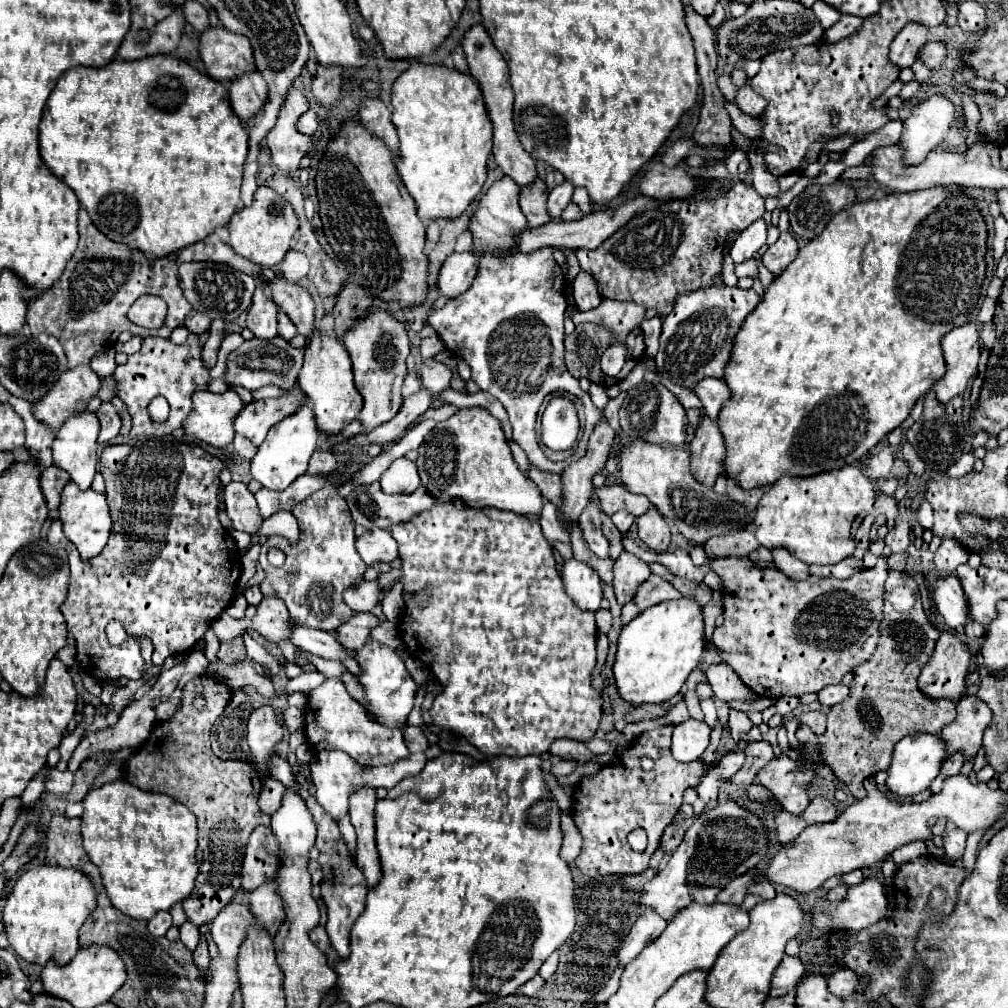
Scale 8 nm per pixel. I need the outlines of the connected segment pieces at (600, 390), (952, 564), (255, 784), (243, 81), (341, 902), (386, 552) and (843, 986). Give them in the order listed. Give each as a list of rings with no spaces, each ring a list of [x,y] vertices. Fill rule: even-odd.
[[[591,385],[589,387],[589,395],[591,395],[591,401],[595,403],[595,407],[597,409],[605,409],[607,407],[607,403],[609,403],[609,397],[607,397],[607,393],[605,393],[605,387],[601,387],[601,385]]]
[[[941,541],[939,549],[935,551],[933,563],[939,573],[955,573],[959,565],[967,563],[967,557],[967,549],[963,549],[963,545],[959,545],[957,541]]]
[[[207,673],[191,679],[181,691],[181,703],[179,703],[177,713],[167,721],[159,721],[155,725],[155,729],[151,731],[149,739],[145,741],[143,753],[131,753],[131,757],[127,759],[127,765],[125,765],[125,781],[129,781],[131,785],[135,785],[143,791],[157,791],[157,793],[171,795],[177,801],[181,801],[185,807],[189,807],[189,811],[197,817],[197,823],[199,823],[199,847],[197,847],[199,873],[197,873],[193,891],[183,899],[183,909],[185,909],[189,921],[193,921],[195,925],[213,921],[217,917],[217,913],[227,903],[231,903],[235,893],[241,889],[241,865],[243,865],[243,857],[245,857],[243,851],[247,847],[247,841],[257,825],[271,823],[271,817],[261,813],[261,809],[257,805],[259,793],[263,789],[263,781],[261,781],[261,775],[257,773],[257,769],[247,761],[237,761],[237,759],[223,761],[211,749],[211,739],[209,739],[211,727],[223,713],[223,707],[227,707],[229,699],[231,699],[231,689],[225,685],[225,681],[215,679],[213,675],[207,675]],[[197,693],[205,695],[205,699],[207,699],[205,711],[193,709],[193,697]]]
[[[259,71],[251,73],[251,77],[239,77],[239,81],[229,85],[231,107],[241,121],[251,121],[259,111],[263,111],[267,97],[267,83]]]
[[[315,797],[307,799],[307,809],[313,815],[313,821],[317,825],[317,849],[321,851],[319,855],[319,865],[323,869],[323,883],[321,883],[321,897],[327,905],[327,935],[331,939],[331,945],[335,947],[335,951],[339,953],[339,957],[347,957],[349,955],[349,935],[351,935],[351,927],[355,925],[355,921],[359,919],[359,913],[365,911],[365,901],[367,901],[367,883],[363,873],[359,873],[357,865],[351,861],[349,849],[337,829],[337,825],[331,821],[331,817],[327,817],[327,813],[323,813],[321,805],[315,801]]]
[[[371,529],[363,537],[357,539],[357,553],[367,565],[373,565],[377,561],[391,563],[395,557],[399,557],[397,541],[391,537],[385,529]]]
[[[841,969],[841,971],[835,971],[833,975],[827,977],[827,985],[831,987],[831,993],[835,993],[839,997],[851,997],[853,993],[857,993],[861,979],[855,971]]]

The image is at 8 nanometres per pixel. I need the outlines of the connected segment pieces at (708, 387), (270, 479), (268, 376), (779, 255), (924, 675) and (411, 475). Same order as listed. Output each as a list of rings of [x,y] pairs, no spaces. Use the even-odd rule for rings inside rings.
[[[703,379],[693,391],[701,399],[701,405],[711,419],[717,419],[721,407],[731,399],[729,387],[723,379]]]
[[[303,399],[297,413],[285,417],[277,425],[273,425],[271,431],[267,433],[267,439],[261,443],[259,451],[251,459],[253,479],[257,479],[267,489],[275,489],[275,491],[287,489],[299,475],[303,475],[307,471],[307,463],[309,463],[313,451],[317,449],[317,439],[319,439],[319,431],[317,431],[317,423],[313,417],[311,401]]]
[[[273,337],[273,339],[251,339],[245,341],[239,349],[229,353],[227,359],[227,385],[241,385],[245,389],[261,389],[265,385],[275,385],[281,389],[293,389],[297,385],[299,371],[303,367],[303,351],[295,349],[289,341],[283,337]]]
[[[783,207],[777,225],[780,231],[780,237],[777,239],[777,243],[773,243],[773,245],[761,255],[763,265],[765,265],[775,277],[785,271],[785,267],[795,259],[795,255],[797,255],[797,251],[799,251],[797,239],[789,233],[789,225],[787,207]]]
[[[941,631],[935,651],[919,675],[919,689],[929,697],[957,701],[965,695],[965,675],[971,661],[971,649],[951,631]]]
[[[399,457],[381,475],[379,483],[383,493],[397,495],[397,493],[413,493],[421,485],[421,479],[417,473],[417,465],[405,457]]]

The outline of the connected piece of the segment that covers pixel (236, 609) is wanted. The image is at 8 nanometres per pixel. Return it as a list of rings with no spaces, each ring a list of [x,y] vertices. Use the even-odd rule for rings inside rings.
[[[240,593],[237,595],[238,596],[235,596],[225,611],[227,614],[231,614],[231,616],[236,619],[242,619],[245,616],[245,610],[248,606],[248,603],[243,594]]]

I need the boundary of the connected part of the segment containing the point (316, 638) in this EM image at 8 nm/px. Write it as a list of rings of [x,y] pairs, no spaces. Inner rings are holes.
[[[291,619],[291,625],[293,625],[291,641],[295,647],[301,647],[313,655],[319,655],[323,659],[337,661],[337,663],[343,663],[345,659],[349,659],[349,651],[335,639],[333,633],[299,625],[293,619]]]

